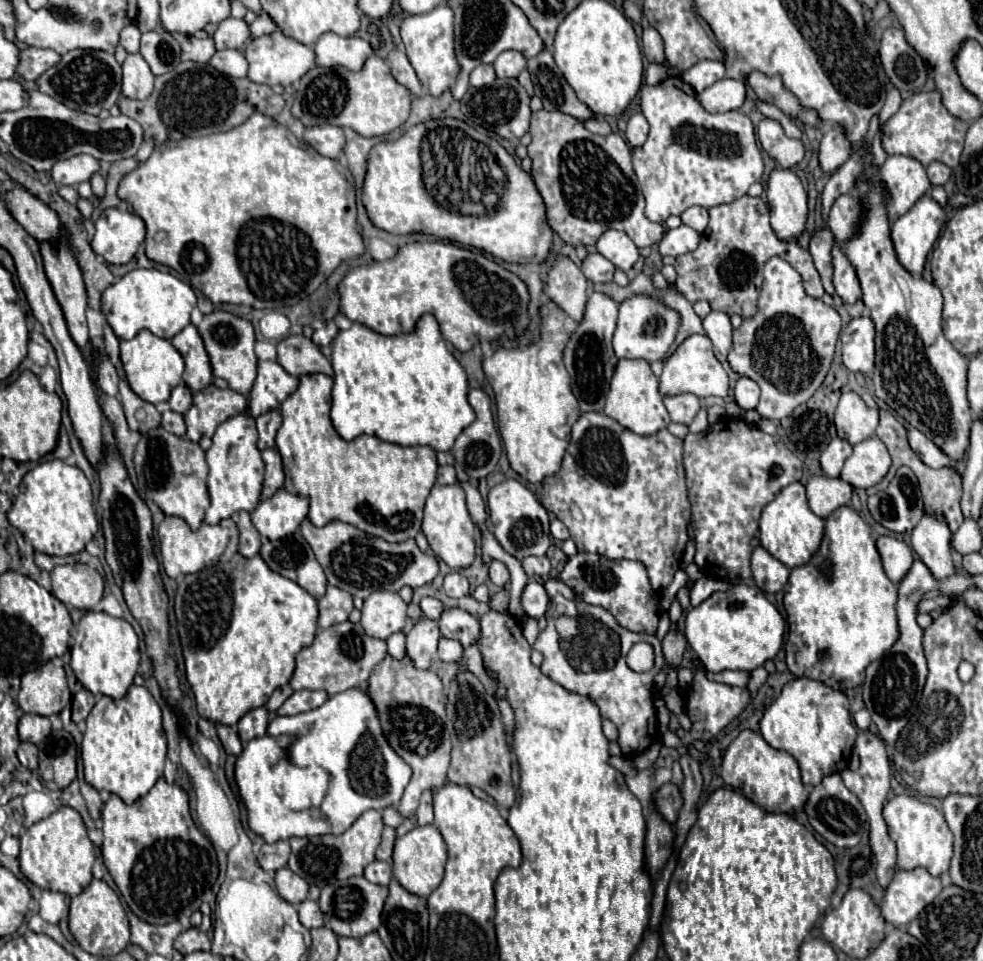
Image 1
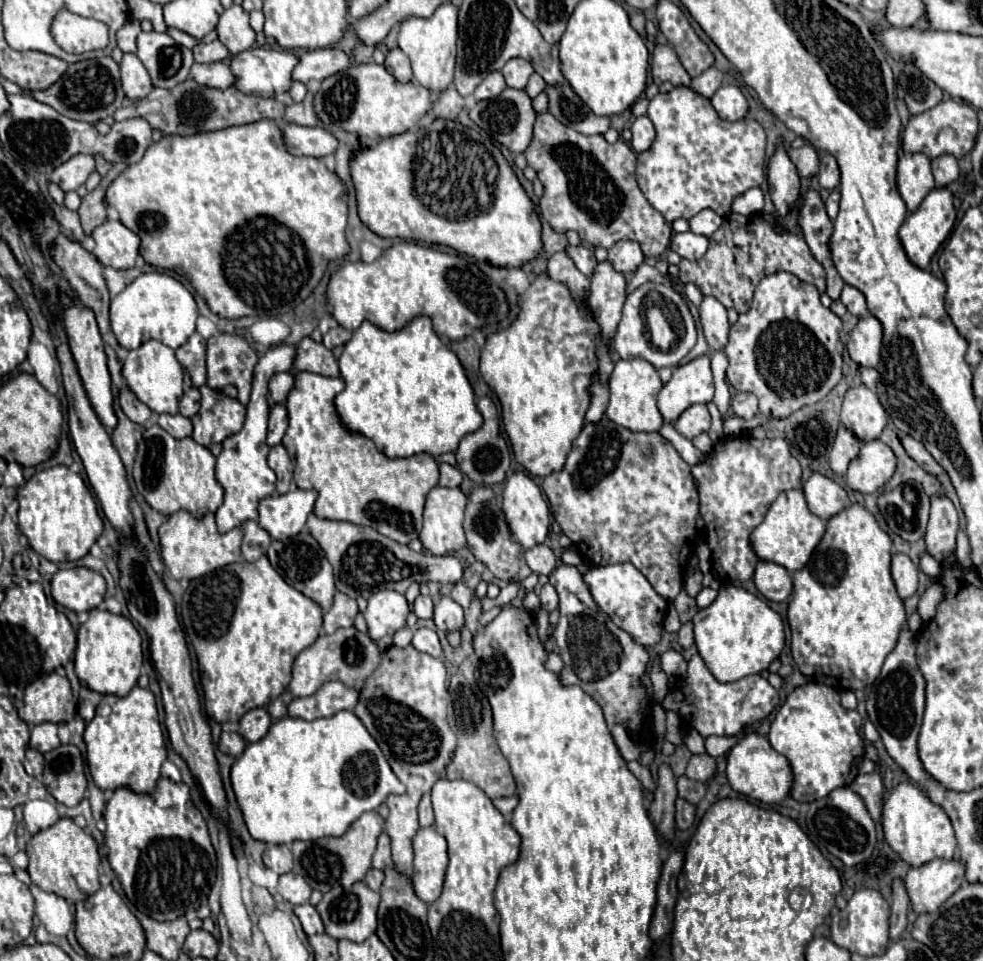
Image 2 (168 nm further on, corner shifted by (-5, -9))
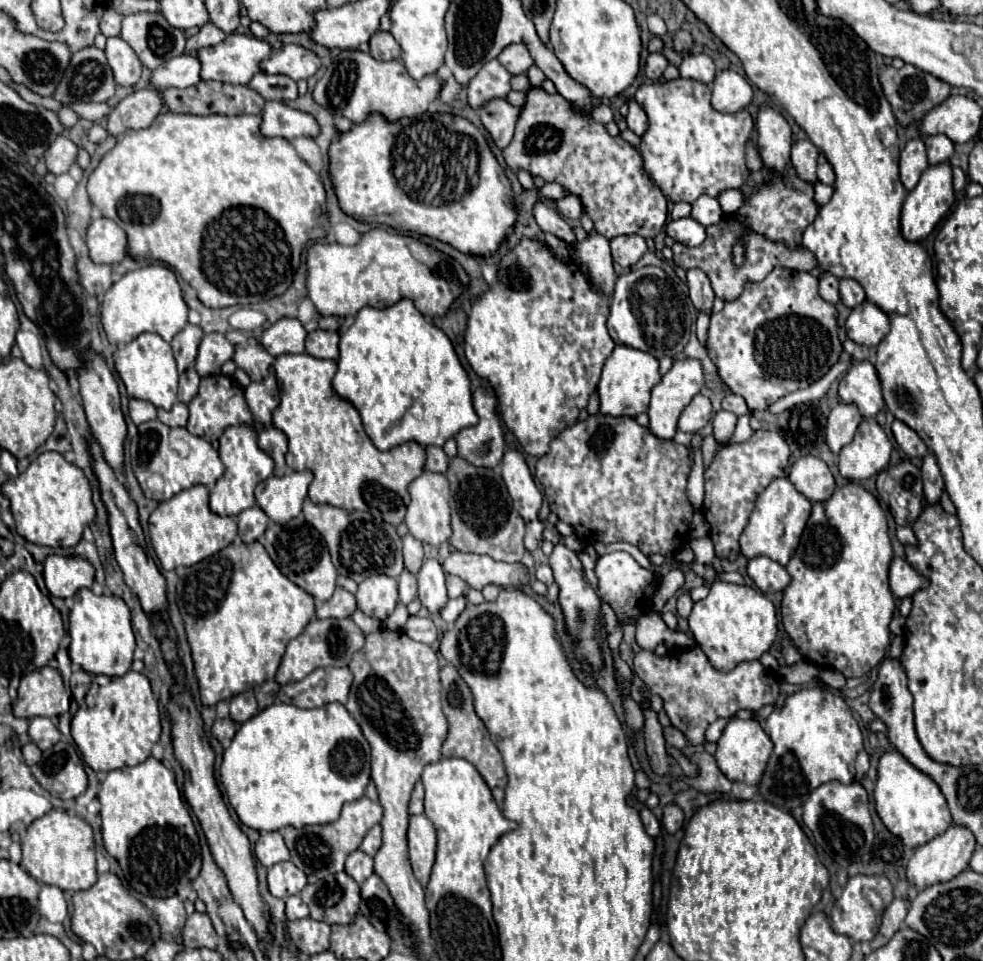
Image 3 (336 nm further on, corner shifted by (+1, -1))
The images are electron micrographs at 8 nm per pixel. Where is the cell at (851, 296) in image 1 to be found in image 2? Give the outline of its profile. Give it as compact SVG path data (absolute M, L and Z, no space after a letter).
M845 285L843 291L841 291L841 301L843 301L843 305L847 307L849 313L853 313L857 317L867 317L869 315L869 309L865 305L865 295L859 289L855 289L851 285Z

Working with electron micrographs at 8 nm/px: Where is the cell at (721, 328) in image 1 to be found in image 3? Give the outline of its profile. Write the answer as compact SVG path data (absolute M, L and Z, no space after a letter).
M689 269L687 271L687 287L689 287L689 297L695 305L695 309L711 313L715 293L711 289L709 277L701 269Z

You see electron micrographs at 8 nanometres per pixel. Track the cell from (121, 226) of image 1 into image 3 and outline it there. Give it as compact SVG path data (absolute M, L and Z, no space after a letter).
M99 217L87 229L87 247L93 263L119 263L127 255L127 235L111 219Z

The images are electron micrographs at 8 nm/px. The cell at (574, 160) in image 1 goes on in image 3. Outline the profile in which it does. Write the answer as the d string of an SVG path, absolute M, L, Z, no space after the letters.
M531 87L527 91L527 101L519 113L515 137L507 149L503 149L505 163L517 173L525 169L533 175L543 177L547 183L561 183L569 193L577 195L583 203L583 209L595 223L595 231L607 239L619 235L641 235L655 237L667 221L667 199L661 189L645 175L643 159L635 147L631 147L621 137L611 137L605 125L589 119L589 115L577 115L569 103L559 95L549 95L541 87Z

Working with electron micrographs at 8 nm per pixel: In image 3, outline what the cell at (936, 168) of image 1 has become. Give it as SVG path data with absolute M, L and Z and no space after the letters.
M929 135L925 137L925 145L927 145L927 155L929 155L931 165L949 161L955 153L953 141L947 135Z

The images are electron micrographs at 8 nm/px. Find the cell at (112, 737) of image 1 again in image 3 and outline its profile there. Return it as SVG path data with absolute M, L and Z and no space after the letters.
M127 671L123 677L93 675L85 703L73 715L71 735L93 771L113 771L125 765L133 767L151 757L153 741L159 741L161 721L151 683L143 673Z

